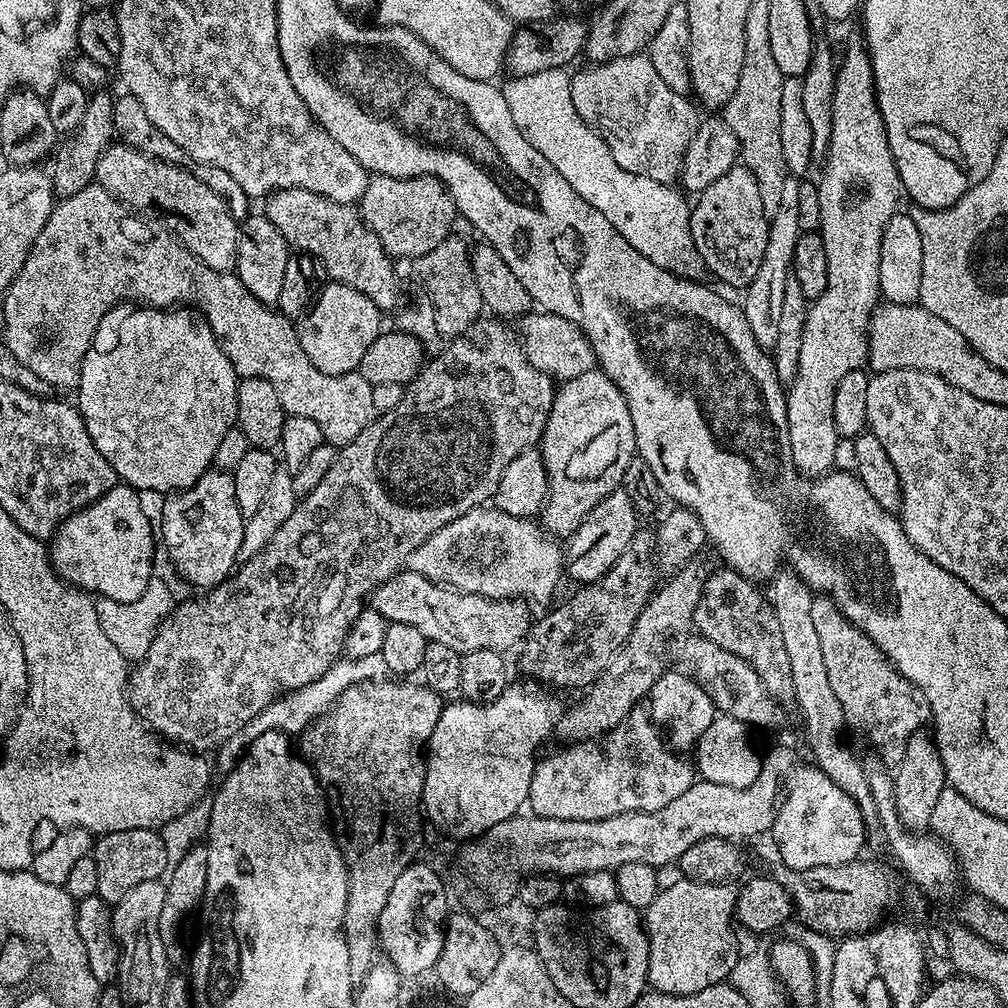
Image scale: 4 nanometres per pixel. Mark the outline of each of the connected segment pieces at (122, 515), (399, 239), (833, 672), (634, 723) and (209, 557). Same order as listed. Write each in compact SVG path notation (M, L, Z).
M117 482L109 492L102 494L102 498L60 521L54 532L56 541L50 544L50 559L56 575L73 588L79 588L105 600L134 602L134 598L142 598L142 590L146 590L148 581L154 576L152 555L155 554L156 548L158 552L158 540L154 535L153 521L152 524L148 521L148 512L140 499L142 496L137 489Z
M373 175L358 201L358 207L364 224L393 258L430 254L438 242L448 239L453 231L452 223L458 220L456 203L452 201L448 187L433 176L396 178Z
M820 594L812 602L812 621L822 649L822 662L826 662L826 678L830 680L830 690L842 708L845 725L860 736L868 739L868 744L885 760L883 763L894 766L902 758L910 738L929 723L932 711L926 702L926 694L918 686L907 680L895 666L884 657L884 651L876 645L858 626L854 626L838 610L838 606L827 596Z
M644 706L633 708L629 716L622 718L622 722L618 722L618 726L614 726L602 736L597 736L595 740L577 740L565 743L560 747L564 748L550 753L545 760L544 757L537 759L534 778L530 782L530 790L528 791L527 807L530 809L531 815L542 818L558 818L559 820L601 820L623 812L653 812L654 810L662 810L662 806L667 806L669 802L674 802L674 798L686 794L686 790L690 790L690 786L695 784L698 779L697 769L694 767L693 761L674 751L672 745L668 743L665 733L653 722L651 711Z
M209 470L194 482L194 486L173 492L167 497L158 520L158 536L162 548L168 551L174 567L184 580L200 590L211 590L232 575L240 557L246 517L238 510L234 498L234 478L231 472Z

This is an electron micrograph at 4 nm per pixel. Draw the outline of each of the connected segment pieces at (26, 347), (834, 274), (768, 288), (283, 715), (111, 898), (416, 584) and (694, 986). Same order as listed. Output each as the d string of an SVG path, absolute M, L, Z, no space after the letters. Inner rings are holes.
M95 182L86 186L86 190L78 190L78 194L60 200L53 207L46 226L42 226L42 234L38 234L18 278L14 278L6 294L2 340L10 346L10 350L14 350L14 358L18 358L22 366L30 366L30 370L34 370L38 378L50 382L53 389L75 389L80 383L86 350L90 350L94 334L110 309L125 302L139 302L154 308L187 306L204 317L218 346L226 358L230 358L237 377L249 376L270 382L278 399L282 401L285 413L318 422L327 443L343 446L358 438L362 430L366 430L366 426L377 415L373 384L366 382L359 371L347 372L341 376L322 374L322 370L318 370L318 366L306 358L306 350L302 350L302 342L296 333L297 325L289 317L258 302L258 298L254 298L254 294L242 286L235 271L210 270L206 262L190 254L184 243L176 239L167 228L151 228L144 220L147 219L143 215L129 210L101 184Z
M863 43L852 44L844 52L844 57L839 57L836 69L836 81L833 92L833 126L830 131L830 142L827 155L822 160L824 173L818 179L818 202L822 205L822 222L820 223L820 237L822 246L826 246L826 290L818 299L811 301L806 314L806 322L802 330L801 346L798 350L798 370L794 378L786 388L786 418L788 419L788 437L790 438L790 454L794 458L794 466L797 472L805 478L815 478L823 476L834 465L834 446L838 446L840 435L834 426L834 390L838 390L838 382L846 378L846 374L861 371L865 367L868 358L868 327L872 321L872 314L881 303L880 283L878 282L878 266L880 265L880 255L882 254L882 238L886 230L886 222L896 215L900 196L902 200L902 185L898 166L894 162L894 154L890 150L890 142L886 134L886 126L882 122L882 114L878 106L876 97L876 83L874 82L874 70L872 69L872 54Z
M789 175L782 186L781 200L778 209L769 217L768 236L765 253L762 254L761 265L754 276L754 281L745 288L741 308L746 318L750 332L754 334L755 341L760 348L770 350L778 340L779 320L782 318L783 299L785 287L790 279L790 271L794 254L794 246L801 231L798 226L798 203L801 179Z
M380 652L378 654L370 654L361 660L341 658L330 666L330 670L326 670L326 674L322 674L322 678L314 678L314 682L306 682L306 686L296 688L292 692L285 692L284 695L276 697L276 700L270 702L270 706L266 706L261 710L257 717L260 720L260 724L269 724L275 731L285 734L293 734L292 732L296 732L295 734L303 733L304 729L317 716L332 707L332 703L347 688L354 686L358 682L379 680L387 672L388 667Z
M154 828L105 832L95 841L90 855L94 858L94 866L98 866L96 895L101 896L109 906L115 906L119 900L126 898L134 886L160 880L169 871L166 848L159 831Z
M402 570L397 576L391 576L386 583L378 586L370 597L370 606L382 614L389 624L406 622L406 626L416 627L427 640L443 642L450 650L461 654L470 650L494 650L507 653L508 648L515 649L528 634L534 623L534 616L528 613L529 605L517 598L515 600L491 600L479 596L477 592L458 592L443 584L435 584L430 578L411 570Z
M679 879L661 887L654 902L643 909L642 919L652 955L648 964L648 988L662 994L685 996L725 983L736 969L734 909L738 888L732 882L707 884Z

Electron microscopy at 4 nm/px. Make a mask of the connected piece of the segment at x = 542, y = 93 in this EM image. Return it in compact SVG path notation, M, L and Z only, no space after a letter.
M562 68L538 70L538 74L512 76L509 81L503 93L506 106L510 106L514 126L518 126L518 130L522 130L522 138L526 138L526 142L530 142L530 146L534 146L534 150L538 150L538 154L542 154L542 158L546 158L546 162L550 162L550 166L558 170L566 182L570 182L570 187L586 198L594 210L606 214L614 230L618 230L618 234L622 234L622 238L626 238L626 242L630 242L638 254L646 254L650 262L662 266L667 272L687 274L692 278L703 277L700 275L706 272L704 259L698 254L690 234L692 209L689 197L679 187L659 184L654 182L654 178L646 178L642 174L630 174L630 170L622 170L622 166L614 162L610 146L606 146L599 132L580 117L578 110L574 110L574 102L570 98L572 81L569 73Z

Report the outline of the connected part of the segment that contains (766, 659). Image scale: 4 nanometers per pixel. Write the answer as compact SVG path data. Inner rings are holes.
M720 566L713 576L711 573L704 581L704 589L698 598L692 622L699 635L722 646L722 650L730 650L730 654L738 654L738 658L750 662L750 666L754 666L754 670L762 678L762 686L766 686L766 690L774 699L778 702L788 702L794 694L794 677L790 674L790 658L786 654L782 629L778 626L778 618L774 618L774 610L768 604L765 593L756 588L759 587L753 581L740 576L733 568Z

